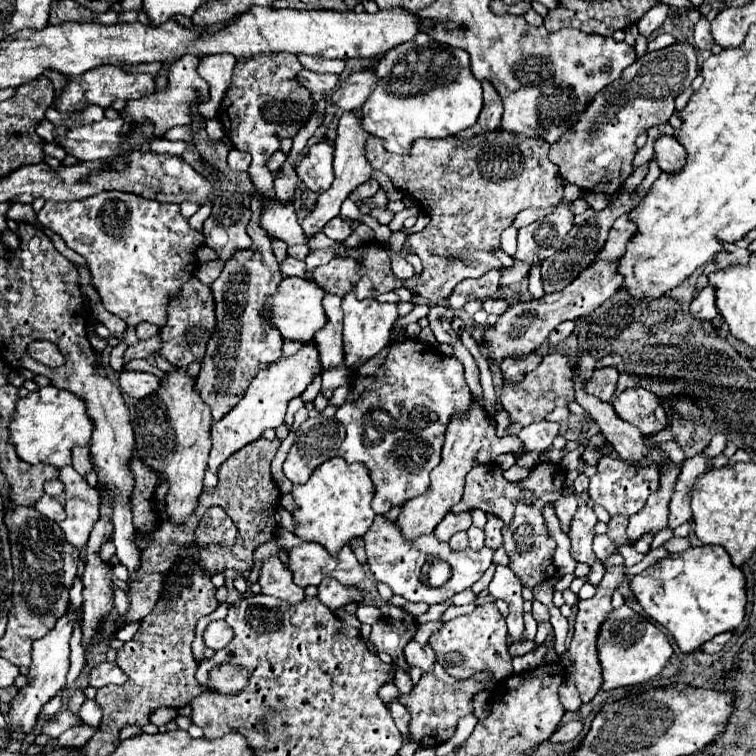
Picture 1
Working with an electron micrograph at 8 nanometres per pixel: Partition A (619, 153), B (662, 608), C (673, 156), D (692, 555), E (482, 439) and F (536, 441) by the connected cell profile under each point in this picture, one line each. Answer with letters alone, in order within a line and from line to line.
A
B D
C
E
F

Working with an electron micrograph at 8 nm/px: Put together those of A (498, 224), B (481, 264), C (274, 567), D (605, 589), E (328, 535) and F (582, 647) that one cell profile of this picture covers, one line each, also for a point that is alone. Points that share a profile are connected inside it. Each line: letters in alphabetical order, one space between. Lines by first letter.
A B
C
D F
E

